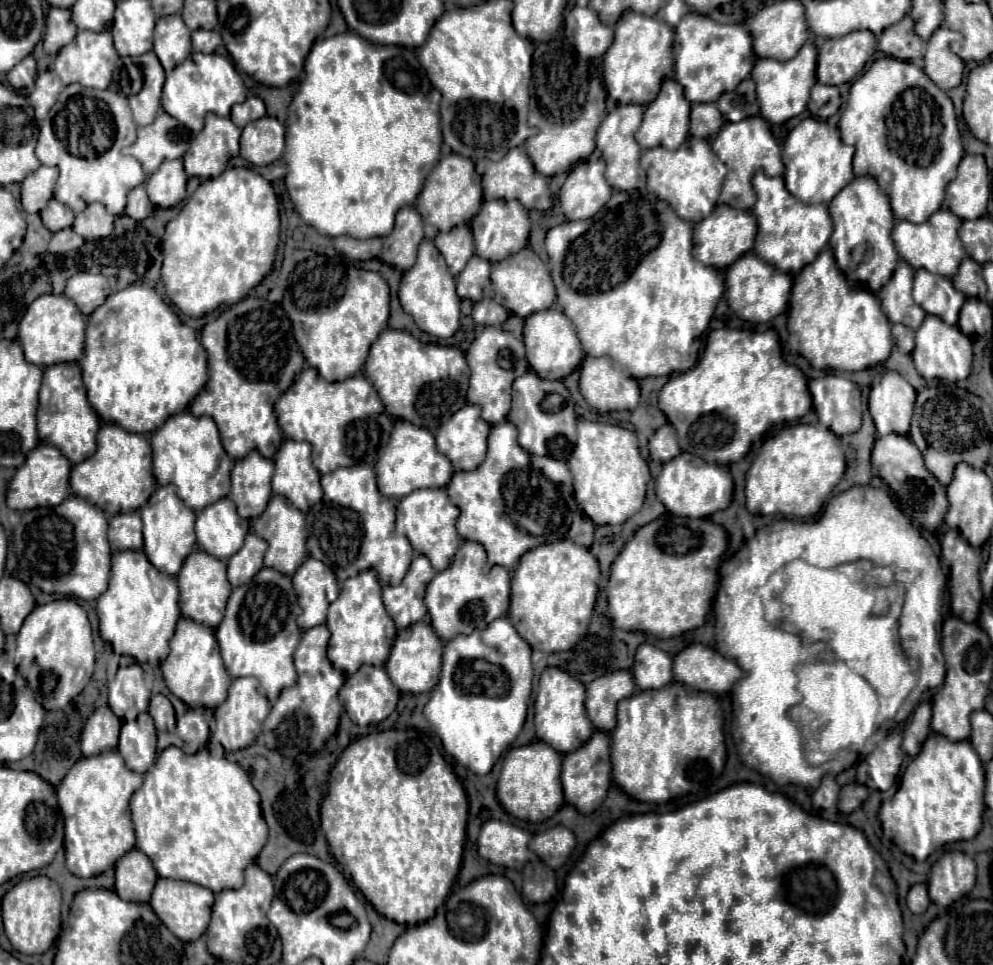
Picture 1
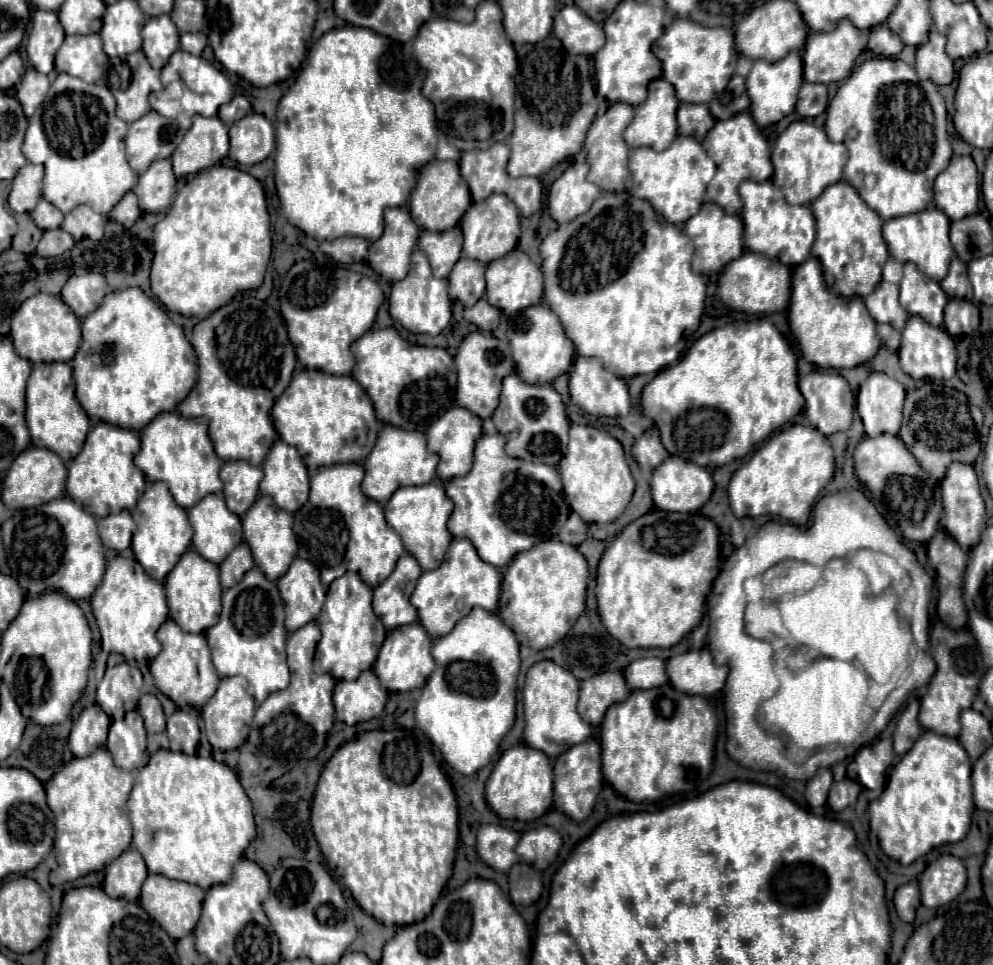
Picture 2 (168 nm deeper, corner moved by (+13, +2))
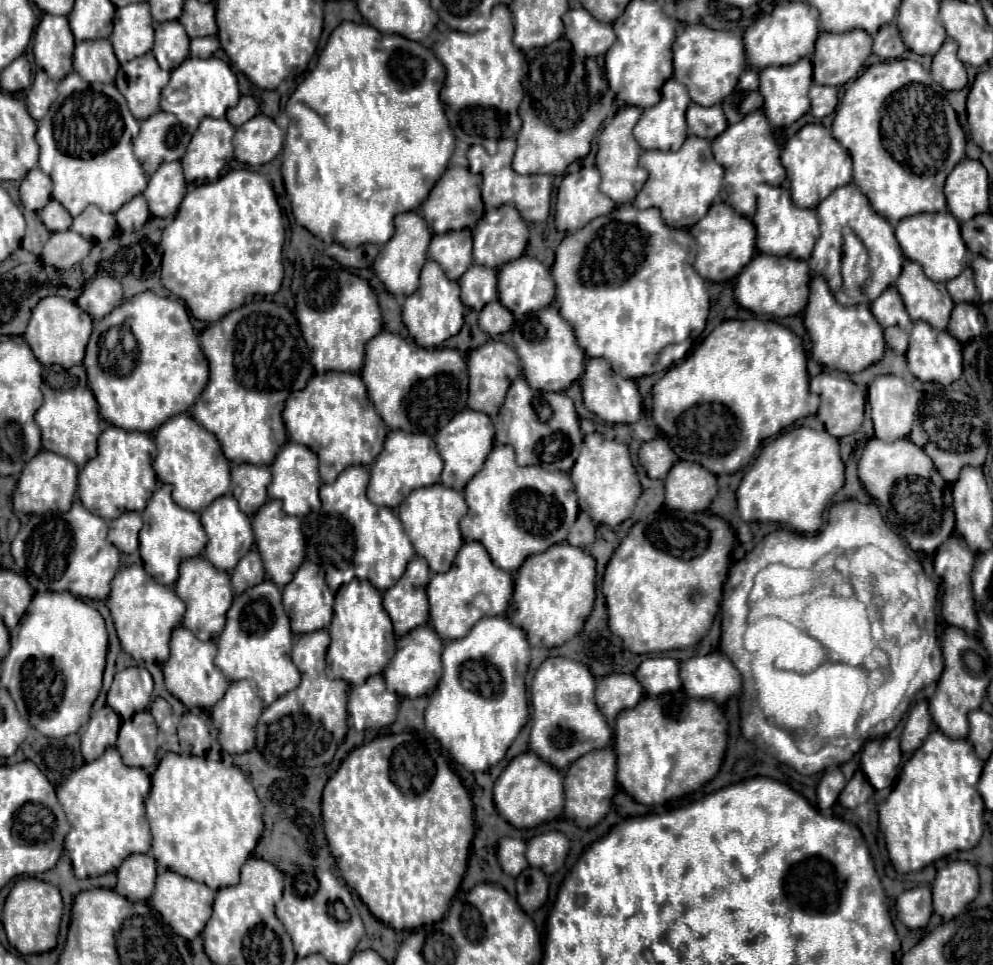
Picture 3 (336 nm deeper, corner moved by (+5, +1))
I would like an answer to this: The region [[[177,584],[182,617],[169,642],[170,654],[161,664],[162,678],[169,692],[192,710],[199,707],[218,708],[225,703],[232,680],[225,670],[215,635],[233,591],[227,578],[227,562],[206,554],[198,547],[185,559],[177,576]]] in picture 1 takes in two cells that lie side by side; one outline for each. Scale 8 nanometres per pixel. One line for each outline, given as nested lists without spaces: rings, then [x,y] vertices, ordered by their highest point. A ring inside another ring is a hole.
[[[198,547],[185,559],[177,576],[177,584],[181,615],[216,630],[218,624],[223,621],[228,598],[233,591],[227,578],[227,562],[206,554],[206,551],[201,551]]]
[[[182,616],[176,624],[169,646],[170,654],[161,664],[162,678],[169,692],[192,710],[199,707],[214,709],[225,703],[232,679],[222,662],[215,630]]]

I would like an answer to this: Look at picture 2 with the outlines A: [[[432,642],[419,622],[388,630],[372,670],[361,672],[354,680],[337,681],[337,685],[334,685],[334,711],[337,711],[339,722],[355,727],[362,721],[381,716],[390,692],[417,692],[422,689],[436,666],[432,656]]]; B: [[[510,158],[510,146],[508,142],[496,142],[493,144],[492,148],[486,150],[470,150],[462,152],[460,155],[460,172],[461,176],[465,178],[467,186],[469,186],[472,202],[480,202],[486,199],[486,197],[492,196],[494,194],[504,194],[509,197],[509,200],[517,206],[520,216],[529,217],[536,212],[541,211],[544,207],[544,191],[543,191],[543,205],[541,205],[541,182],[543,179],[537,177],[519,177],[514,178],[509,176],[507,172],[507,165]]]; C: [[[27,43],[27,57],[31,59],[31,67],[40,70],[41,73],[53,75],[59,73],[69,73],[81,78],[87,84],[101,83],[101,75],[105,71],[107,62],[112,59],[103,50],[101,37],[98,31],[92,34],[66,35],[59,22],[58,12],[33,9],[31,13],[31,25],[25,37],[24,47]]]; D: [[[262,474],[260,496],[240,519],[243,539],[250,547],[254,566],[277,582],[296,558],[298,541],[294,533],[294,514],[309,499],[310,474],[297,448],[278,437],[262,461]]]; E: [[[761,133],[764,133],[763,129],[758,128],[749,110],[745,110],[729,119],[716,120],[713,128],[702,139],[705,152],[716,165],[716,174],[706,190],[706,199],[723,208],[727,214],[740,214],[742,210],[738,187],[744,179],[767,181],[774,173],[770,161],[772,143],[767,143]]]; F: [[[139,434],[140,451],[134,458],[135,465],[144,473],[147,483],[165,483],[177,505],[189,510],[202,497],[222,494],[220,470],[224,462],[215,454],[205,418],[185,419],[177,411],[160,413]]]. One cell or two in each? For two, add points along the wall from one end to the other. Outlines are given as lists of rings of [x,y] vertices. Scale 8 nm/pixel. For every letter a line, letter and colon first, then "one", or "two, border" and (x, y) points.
A: two, border (372, 669), (377, 680), (388, 693)
B: one
C: two, border (66, 35), (54, 53), (54, 72)
D: two, border (260, 494), (268, 494), (278, 508), (293, 514)
E: one
F: one

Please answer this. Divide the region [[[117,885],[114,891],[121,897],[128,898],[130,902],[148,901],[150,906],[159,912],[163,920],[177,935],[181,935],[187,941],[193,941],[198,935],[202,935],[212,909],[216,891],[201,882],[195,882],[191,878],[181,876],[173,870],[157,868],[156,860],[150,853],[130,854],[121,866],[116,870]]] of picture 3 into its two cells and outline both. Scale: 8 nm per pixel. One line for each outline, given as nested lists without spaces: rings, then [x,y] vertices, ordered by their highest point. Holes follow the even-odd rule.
[[[150,853],[130,854],[116,870],[114,891],[130,902],[148,901],[156,886],[156,860]]]
[[[159,868],[156,875],[156,886],[148,903],[156,912],[159,912],[166,924],[177,935],[181,935],[182,938],[190,942],[198,935],[202,935],[212,916],[215,895],[216,891],[201,882],[195,882],[191,878],[173,872],[173,870]]]

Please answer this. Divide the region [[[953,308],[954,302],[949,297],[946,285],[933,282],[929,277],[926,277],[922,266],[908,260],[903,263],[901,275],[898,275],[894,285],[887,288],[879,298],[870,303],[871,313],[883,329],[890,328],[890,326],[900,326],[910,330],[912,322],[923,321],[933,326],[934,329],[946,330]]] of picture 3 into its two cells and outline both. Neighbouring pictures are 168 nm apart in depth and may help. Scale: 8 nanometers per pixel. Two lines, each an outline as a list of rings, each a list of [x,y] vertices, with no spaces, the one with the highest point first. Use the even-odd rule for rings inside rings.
[[[905,260],[893,287],[912,322],[923,321],[934,329],[946,330],[954,302],[944,283],[933,282],[917,262]]]
[[[893,286],[871,302],[870,309],[883,329],[890,326],[900,326],[908,330],[912,328],[912,320],[906,313],[905,306],[902,305],[901,296]]]

